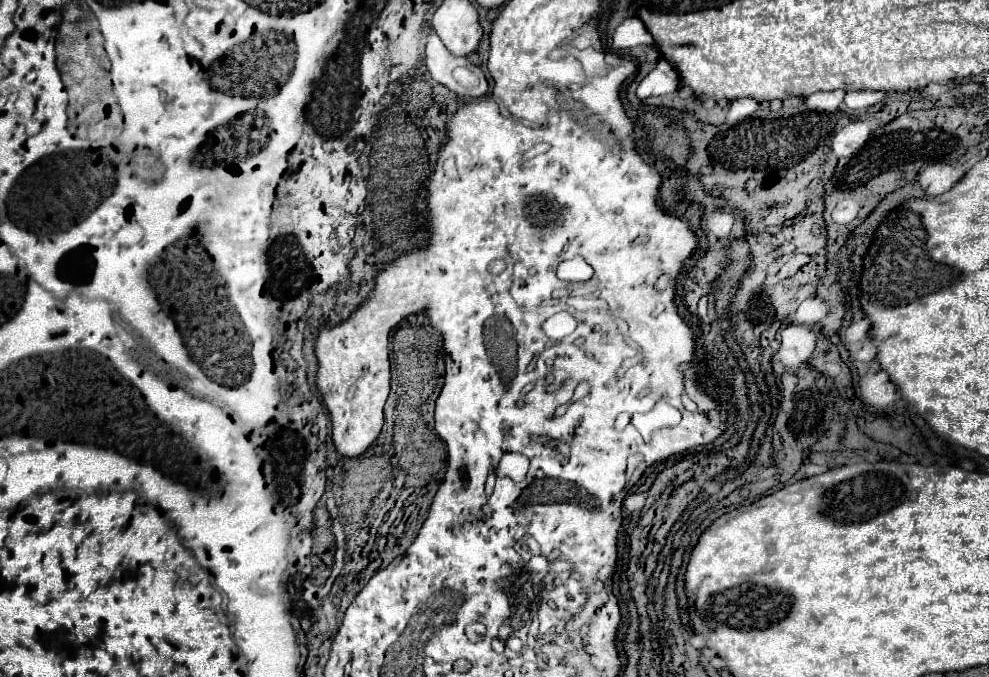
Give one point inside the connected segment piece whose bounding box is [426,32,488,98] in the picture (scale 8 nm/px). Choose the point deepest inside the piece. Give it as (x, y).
(461, 76)

